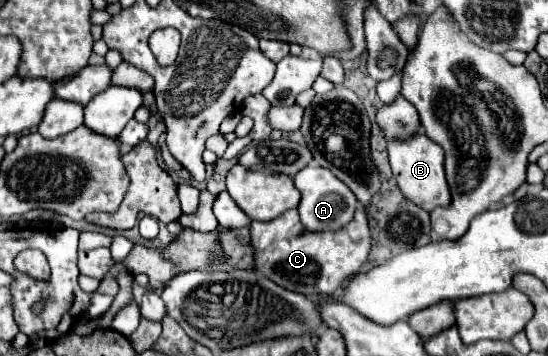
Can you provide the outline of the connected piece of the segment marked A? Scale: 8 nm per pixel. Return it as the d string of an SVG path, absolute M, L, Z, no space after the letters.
M307 165L305 169L301 169L293 177L293 183L295 183L295 187L301 193L301 203L299 203L297 211L299 211L301 223L303 223L303 227L307 231L311 231L311 233L317 233L317 231L339 231L341 225L347 225L347 221L351 221L351 217L353 217L353 213L357 209L357 197L329 169Z

